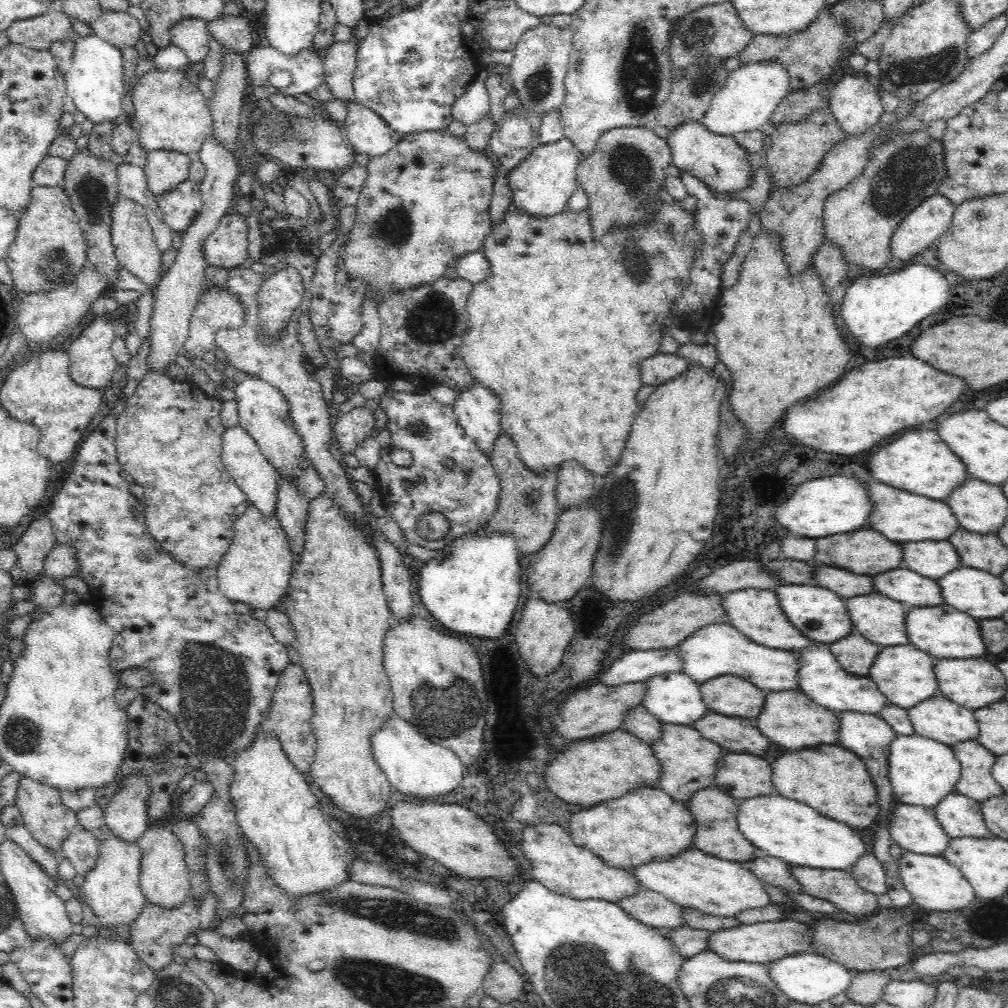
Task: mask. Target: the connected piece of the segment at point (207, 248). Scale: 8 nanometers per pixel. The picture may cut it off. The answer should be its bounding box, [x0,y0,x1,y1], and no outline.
[200,213,247,270]

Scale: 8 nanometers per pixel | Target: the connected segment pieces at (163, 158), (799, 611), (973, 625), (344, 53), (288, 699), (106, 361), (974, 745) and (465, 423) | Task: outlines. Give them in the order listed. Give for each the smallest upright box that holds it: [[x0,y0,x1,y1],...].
[[144,149,191,196],[774,584,855,645],[904,603,987,660],[322,40,357,103],[261,663,316,775],[67,316,118,389],[950,740,1003,803],[452,380,500,456]]

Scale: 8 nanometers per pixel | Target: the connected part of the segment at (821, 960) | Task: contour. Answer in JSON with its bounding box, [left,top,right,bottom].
[766,953,852,1005]

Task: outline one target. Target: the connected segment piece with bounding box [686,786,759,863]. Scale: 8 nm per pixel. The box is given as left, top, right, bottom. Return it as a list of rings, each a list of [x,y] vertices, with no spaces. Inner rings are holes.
[[[710,786],[694,792],[686,805],[696,826],[692,848],[700,850],[709,856],[716,856],[722,860],[738,863],[748,862],[748,860],[752,860],[759,855],[758,850],[737,831],[735,820],[737,802],[735,799],[716,789],[716,787]]]

